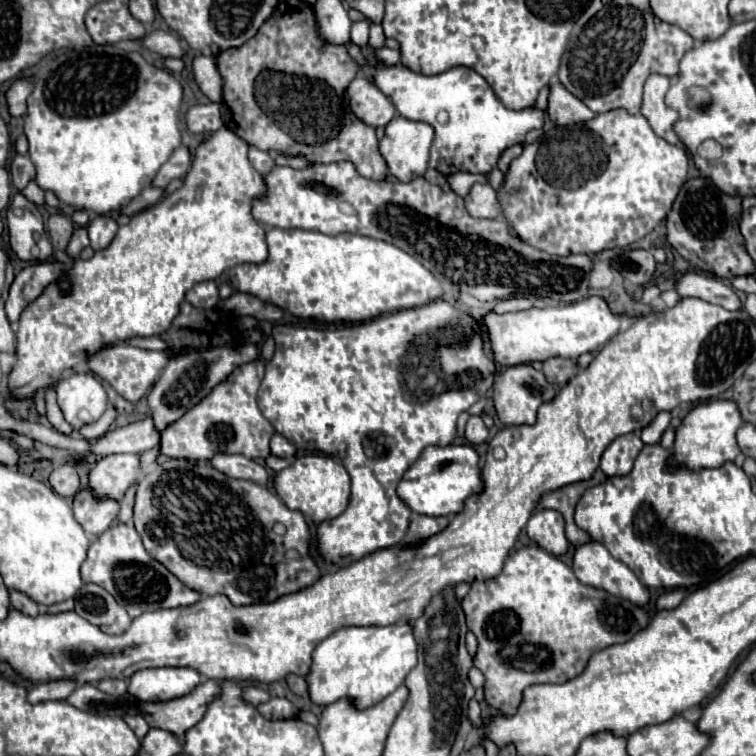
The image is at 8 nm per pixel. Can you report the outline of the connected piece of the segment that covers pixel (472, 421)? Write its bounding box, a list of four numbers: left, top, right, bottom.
[466,416,488,446]

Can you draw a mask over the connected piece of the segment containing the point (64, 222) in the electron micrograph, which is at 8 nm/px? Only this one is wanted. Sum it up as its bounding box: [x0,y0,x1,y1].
[46,214,74,250]

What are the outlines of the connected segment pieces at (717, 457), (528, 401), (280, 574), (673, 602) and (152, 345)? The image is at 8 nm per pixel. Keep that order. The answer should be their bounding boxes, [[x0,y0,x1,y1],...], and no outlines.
[[674,400,744,470],[494,364,554,426],[134,460,320,606],[656,590,684,610],[126,336,168,351]]

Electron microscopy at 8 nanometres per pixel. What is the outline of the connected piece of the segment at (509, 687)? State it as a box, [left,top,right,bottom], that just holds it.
[462,546,648,714]

